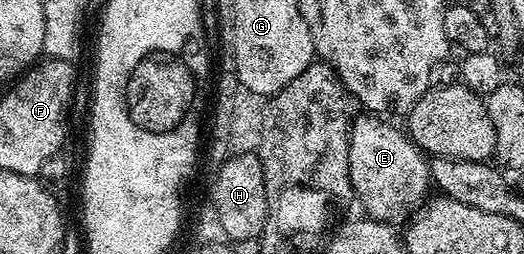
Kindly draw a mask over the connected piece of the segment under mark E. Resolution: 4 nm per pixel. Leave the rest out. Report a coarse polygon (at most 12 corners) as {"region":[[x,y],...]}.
{"region":[[375,113],[349,127],[352,192],[386,220],[395,194],[428,194],[431,168]]}

